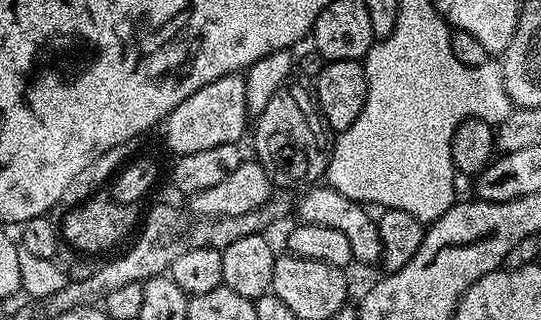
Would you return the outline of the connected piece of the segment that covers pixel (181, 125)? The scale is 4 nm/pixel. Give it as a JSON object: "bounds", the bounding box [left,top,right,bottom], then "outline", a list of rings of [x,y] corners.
{"bounds":[163,75,250,157],"outline":[[[243,75],[223,76],[202,86],[202,90],[194,90],[194,94],[190,94],[190,98],[180,103],[163,121],[163,128],[164,140],[177,157],[198,154],[198,150],[211,150],[213,146],[240,144],[244,131],[250,128]]]}

